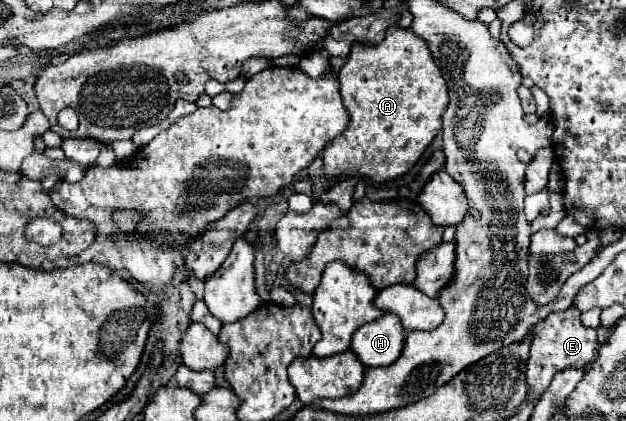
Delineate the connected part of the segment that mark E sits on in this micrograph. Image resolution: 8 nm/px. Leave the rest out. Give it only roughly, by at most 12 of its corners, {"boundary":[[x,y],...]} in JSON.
{"boundary":[[577,309],[535,325],[527,361],[527,401],[553,375],[593,361],[597,331]]}

